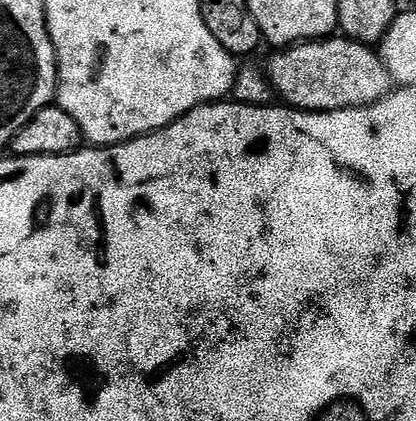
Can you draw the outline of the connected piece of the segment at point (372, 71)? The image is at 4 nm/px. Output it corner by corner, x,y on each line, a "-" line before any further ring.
329,37
323,41
309,41
275,52
276,56
266,66
270,86
277,96
281,95
287,106
297,111
341,111
347,107
368,107
383,99
393,90
392,78
386,65
371,46
354,43
343,37

